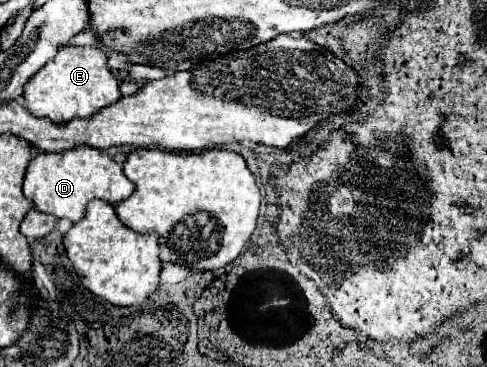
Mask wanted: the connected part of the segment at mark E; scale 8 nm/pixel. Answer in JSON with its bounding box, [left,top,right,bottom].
[24,47,122,123]

